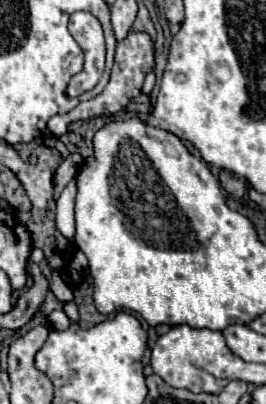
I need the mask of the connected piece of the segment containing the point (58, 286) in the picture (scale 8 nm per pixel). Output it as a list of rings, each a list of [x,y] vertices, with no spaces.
[[[54,273],[52,281],[50,281],[50,289],[52,289],[52,293],[58,297],[58,301],[62,301],[62,303],[74,301],[74,295],[72,295],[70,287],[64,283],[64,279],[60,279],[60,273]]]

